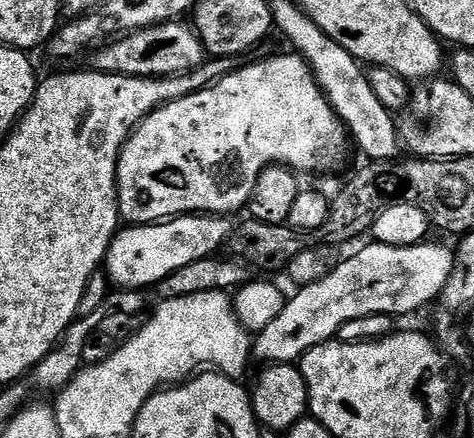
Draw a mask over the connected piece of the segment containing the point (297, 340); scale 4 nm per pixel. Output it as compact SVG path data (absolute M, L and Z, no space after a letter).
M428 240L417 246L370 244L352 258L344 257L325 280L298 287L295 295L284 301L281 316L271 321L266 333L287 334L285 358L295 364L315 346L332 341L349 320L374 314L411 314L426 302L434 303L447 286L457 258L452 247L434 246L433 242Z

